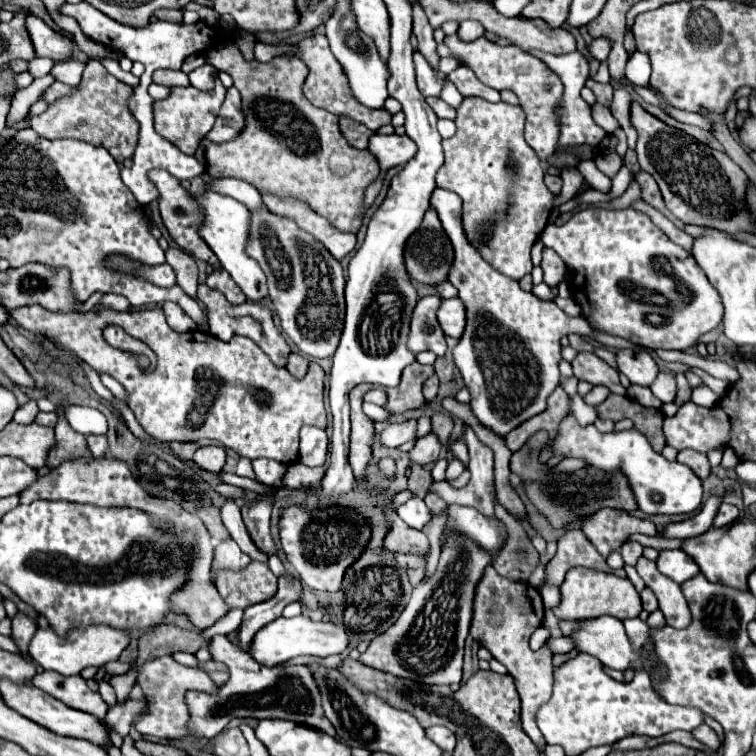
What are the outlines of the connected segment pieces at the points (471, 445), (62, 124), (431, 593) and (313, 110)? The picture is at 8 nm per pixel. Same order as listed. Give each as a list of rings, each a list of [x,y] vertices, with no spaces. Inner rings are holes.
[[[468,426],[468,434],[464,434],[464,442],[470,452],[470,482],[456,490],[450,488],[452,492],[444,494],[446,502],[462,504],[462,506],[472,506],[484,516],[494,516],[494,506],[492,506],[492,494],[494,494],[494,476],[492,476],[492,450],[478,440],[474,430]]]
[[[88,60],[86,72],[76,94],[60,98],[58,102],[50,104],[48,110],[36,118],[32,118],[32,130],[42,138],[56,140],[56,138],[74,138],[84,140],[94,146],[104,146],[116,162],[124,162],[132,158],[140,134],[140,126],[136,118],[130,114],[128,98],[130,86],[116,80],[98,60]]]
[[[450,538],[444,542],[436,572],[426,582],[420,582],[408,606],[394,626],[376,636],[368,650],[360,654],[360,662],[382,672],[390,672],[422,684],[454,684],[462,680],[464,640],[472,618],[474,588],[484,566],[492,556],[466,538]]]
[[[234,42],[214,46],[204,56],[208,64],[212,64],[214,68],[222,68],[226,74],[232,76],[234,86],[242,94],[242,110],[246,114],[246,128],[236,140],[224,144],[212,144],[206,140],[202,142],[206,146],[206,172],[210,172],[210,176],[214,178],[240,178],[252,184],[260,194],[302,200],[340,232],[358,234],[366,212],[364,192],[380,176],[380,168],[368,150],[356,150],[344,140],[338,130],[338,118],[334,114],[312,106],[304,98],[302,84],[308,76],[308,68],[304,66],[304,62],[296,58],[276,58],[268,64],[262,64],[258,60],[246,62]]]

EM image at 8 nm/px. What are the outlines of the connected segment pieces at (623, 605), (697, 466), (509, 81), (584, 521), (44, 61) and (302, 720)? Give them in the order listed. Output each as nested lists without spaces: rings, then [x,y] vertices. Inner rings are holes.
[[[588,568],[568,570],[560,586],[560,596],[562,596],[560,604],[552,608],[552,612],[560,620],[586,620],[586,618],[596,618],[602,614],[614,616],[618,620],[626,620],[626,618],[636,618],[642,612],[640,596],[628,578],[616,578],[614,574],[604,574],[604,572],[588,570]]]
[[[682,450],[682,452],[678,452],[678,462],[692,468],[700,480],[706,480],[710,474],[710,464],[708,464],[706,454],[700,454],[694,450]]]
[[[454,34],[454,36],[446,36],[444,44],[456,54],[460,64],[466,64],[468,68],[474,70],[474,74],[478,76],[480,82],[484,82],[486,86],[496,88],[496,90],[508,88],[518,96],[520,106],[526,112],[524,138],[534,148],[538,158],[542,162],[546,162],[554,154],[556,142],[560,140],[560,136],[558,136],[560,122],[558,122],[558,114],[556,114],[556,108],[560,106],[560,100],[564,94],[564,86],[562,86],[560,78],[536,56],[526,54],[516,46],[500,46],[484,36],[466,44]]]
[[[598,510],[596,514],[588,514],[588,518],[580,518],[578,522],[586,538],[604,558],[612,550],[618,550],[634,532],[646,536],[656,536],[658,532],[650,520],[642,520],[620,510]]]
[[[34,58],[34,60],[28,62],[28,72],[34,78],[42,78],[42,76],[46,76],[50,72],[52,66],[54,66],[54,62],[48,60],[48,58]]]
[[[216,634],[210,638],[208,650],[214,660],[223,660],[230,670],[230,680],[218,686],[214,694],[204,694],[196,690],[188,690],[186,694],[186,706],[190,712],[188,718],[188,730],[196,736],[204,738],[214,738],[220,734],[232,720],[242,720],[242,718],[284,718],[284,720],[294,720],[298,724],[312,726],[316,730],[322,730],[330,736],[336,736],[336,730],[332,722],[322,712],[322,702],[320,702],[320,690],[312,678],[312,672],[308,666],[274,666],[266,668],[254,658],[236,648],[224,634]]]

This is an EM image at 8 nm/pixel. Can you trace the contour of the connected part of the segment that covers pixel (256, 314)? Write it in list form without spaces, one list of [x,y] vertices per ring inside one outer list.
[[[198,284],[198,300],[204,302],[204,306],[208,308],[208,318],[210,318],[210,334],[216,334],[220,340],[230,340],[234,334],[240,336],[250,336],[268,356],[276,366],[286,366],[288,354],[290,354],[290,346],[286,344],[286,340],[282,338],[282,334],[278,332],[278,328],[272,322],[272,310],[264,304],[258,302],[244,302],[244,304],[230,304],[226,300],[224,294],[220,294],[218,290],[206,286],[206,284]]]

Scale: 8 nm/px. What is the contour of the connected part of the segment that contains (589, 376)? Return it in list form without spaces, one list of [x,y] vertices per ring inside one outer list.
[[[578,352],[576,358],[572,360],[572,368],[578,380],[586,380],[590,384],[602,384],[608,386],[610,392],[626,394],[626,388],[618,380],[618,370],[608,366],[594,352]]]

